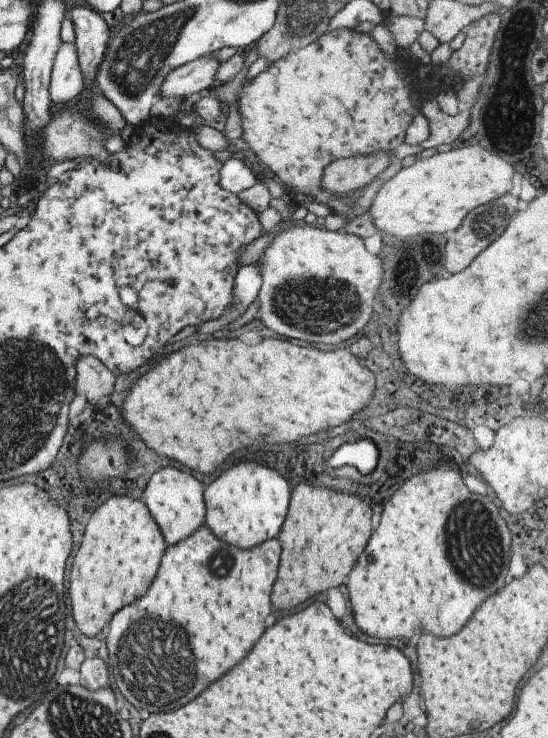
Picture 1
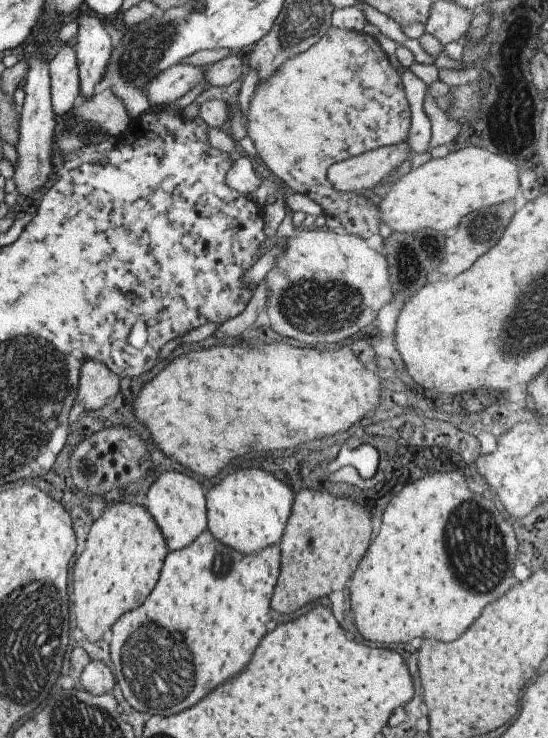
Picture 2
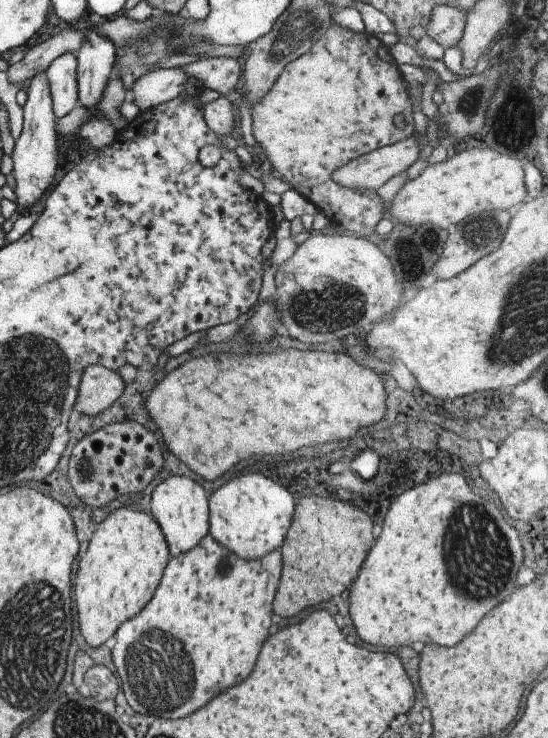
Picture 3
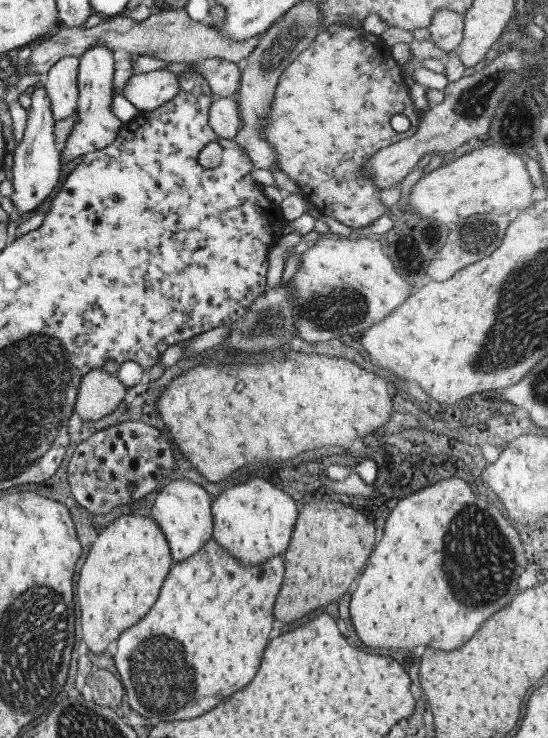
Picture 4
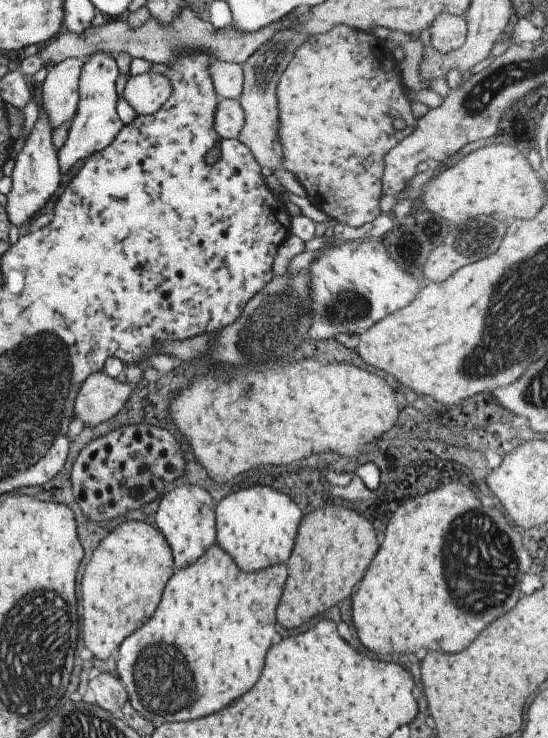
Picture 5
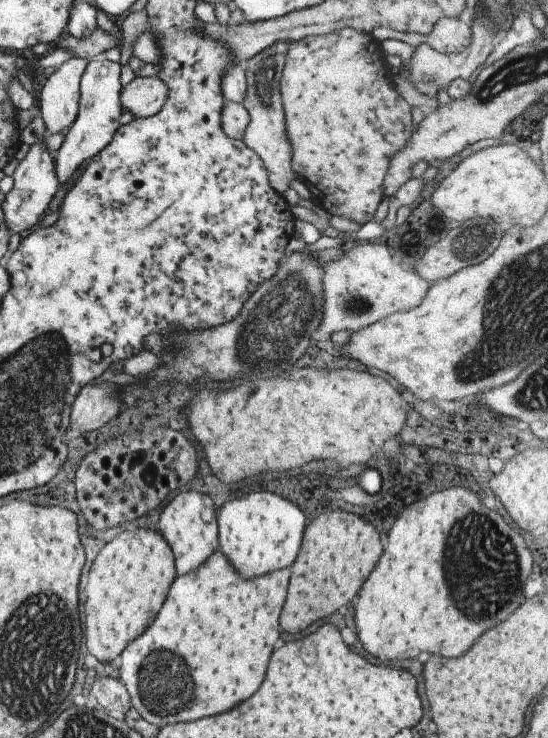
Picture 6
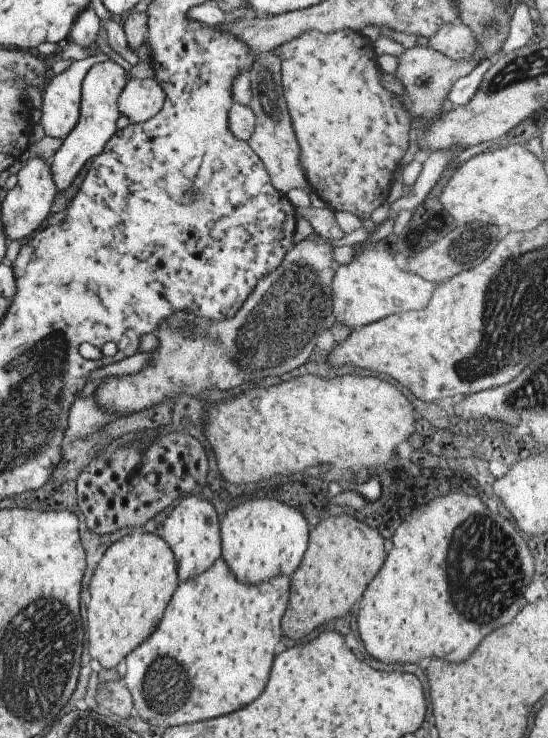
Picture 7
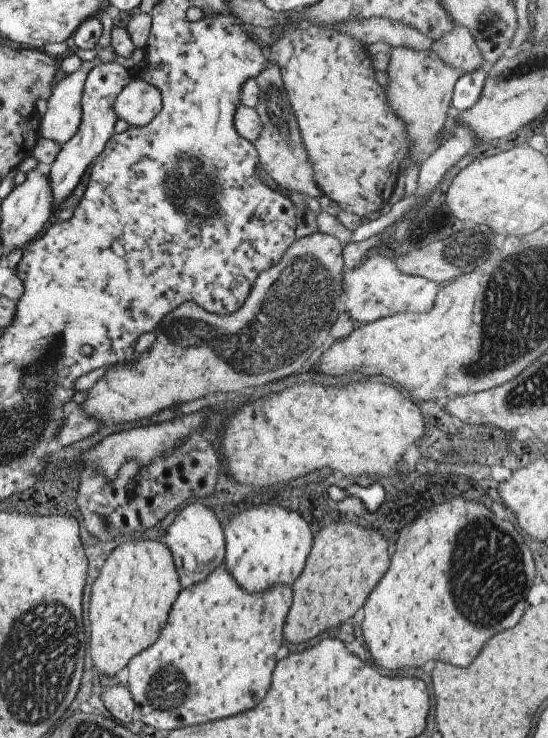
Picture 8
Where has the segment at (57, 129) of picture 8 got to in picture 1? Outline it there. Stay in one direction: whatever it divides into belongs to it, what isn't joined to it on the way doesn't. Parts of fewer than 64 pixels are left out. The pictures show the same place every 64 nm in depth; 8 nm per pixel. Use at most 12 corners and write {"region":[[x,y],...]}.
{"region":[[62,42],[51,72],[54,107],[84,90],[75,44]]}

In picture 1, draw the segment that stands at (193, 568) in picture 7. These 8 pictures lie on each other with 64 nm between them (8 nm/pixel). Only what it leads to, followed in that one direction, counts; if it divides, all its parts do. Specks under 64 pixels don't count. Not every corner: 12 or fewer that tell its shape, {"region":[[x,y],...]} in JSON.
{"region":[[155,468],[142,501],[174,546],[205,524],[205,486]]}

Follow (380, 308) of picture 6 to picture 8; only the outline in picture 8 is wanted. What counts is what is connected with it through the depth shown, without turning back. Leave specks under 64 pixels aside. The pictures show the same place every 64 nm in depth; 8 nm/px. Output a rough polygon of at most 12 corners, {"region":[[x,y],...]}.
{"region":[[372,250],[346,270],[354,324],[425,313],[442,285]]}

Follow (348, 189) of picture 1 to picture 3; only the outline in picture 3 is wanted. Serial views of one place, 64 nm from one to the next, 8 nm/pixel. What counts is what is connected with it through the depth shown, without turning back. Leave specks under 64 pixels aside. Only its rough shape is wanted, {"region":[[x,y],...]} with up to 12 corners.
{"region":[[418,136],[332,172],[342,188],[377,190],[420,156]]}

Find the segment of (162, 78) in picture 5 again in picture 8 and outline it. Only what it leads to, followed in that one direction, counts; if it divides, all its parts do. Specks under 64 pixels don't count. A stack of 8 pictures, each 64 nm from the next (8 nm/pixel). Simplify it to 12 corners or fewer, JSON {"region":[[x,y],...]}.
{"region":[[133,76],[115,98],[118,120],[146,126],[161,90]]}

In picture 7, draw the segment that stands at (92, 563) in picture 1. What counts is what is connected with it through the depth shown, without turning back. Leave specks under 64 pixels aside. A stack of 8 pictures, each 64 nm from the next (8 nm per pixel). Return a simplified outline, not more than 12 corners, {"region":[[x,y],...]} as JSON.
{"region":[[157,533],[107,548],[88,652],[110,671],[156,630],[179,585]]}

